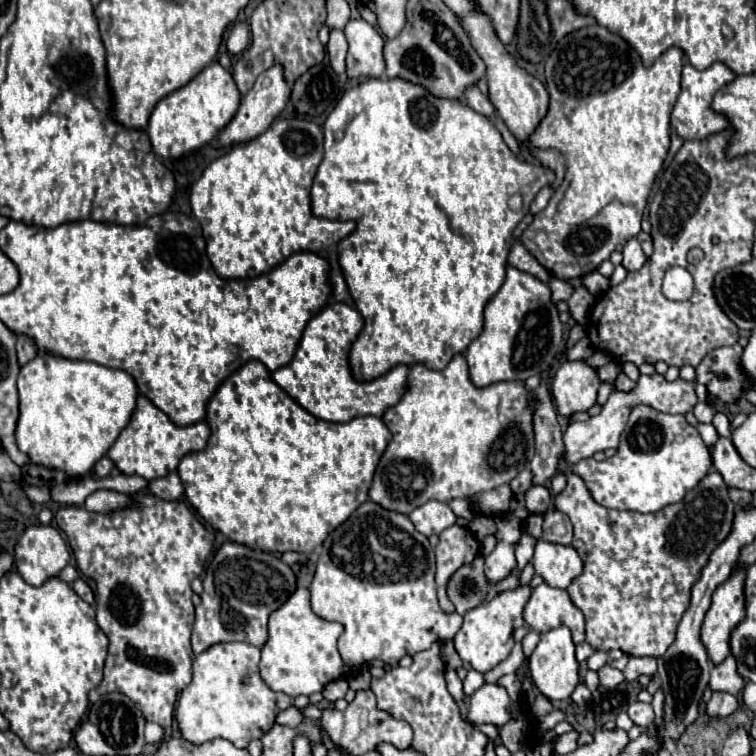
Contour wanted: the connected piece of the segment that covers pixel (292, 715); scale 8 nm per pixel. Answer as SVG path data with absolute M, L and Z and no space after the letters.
M289 707L285 711L279 713L276 717L276 723L296 726L303 718L303 714L299 710L294 707Z

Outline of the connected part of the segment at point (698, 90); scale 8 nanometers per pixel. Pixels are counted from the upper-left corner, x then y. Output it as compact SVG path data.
M713 63L705 71L699 71L699 69L691 67L691 65L683 67L681 93L679 93L679 99L677 99L673 115L671 115L671 125L675 127L679 137L683 137L683 139L707 139L709 135L713 135L717 131L723 131L729 125L725 115L711 109L711 101L713 101L713 95L723 85L731 83L735 77L737 75L725 63Z

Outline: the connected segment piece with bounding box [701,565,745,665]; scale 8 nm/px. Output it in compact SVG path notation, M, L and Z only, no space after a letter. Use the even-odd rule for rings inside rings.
M739 565L731 573L731 577L725 583L721 583L713 593L713 603L707 611L701 629L701 641L707 647L713 665L721 663L731 653L729 651L731 629L735 629L739 621L743 621L745 613L743 577L745 577L745 567Z

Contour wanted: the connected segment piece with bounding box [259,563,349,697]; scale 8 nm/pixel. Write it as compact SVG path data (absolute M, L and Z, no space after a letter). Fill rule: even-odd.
M299 563L299 571L295 573L297 577L297 587L295 593L291 593L291 597L269 617L269 639L261 649L261 663L259 663L259 671L261 671L261 679L273 689L273 691L281 691L287 693L289 697L297 697L297 695L311 695L315 691L323 691L325 683L331 683L343 675L349 673L349 667L345 665L345 661L341 659L339 651L337 651L337 639L343 633L343 625L333 623L333 621L325 621L321 617L317 617L311 609L309 603L309 585L313 581L313 569L309 567L309 563Z

